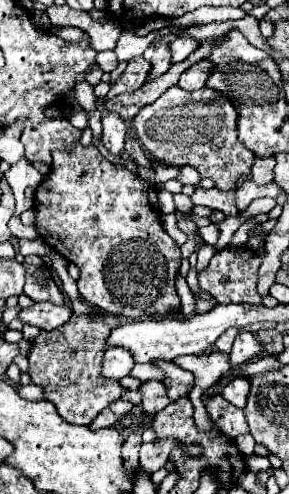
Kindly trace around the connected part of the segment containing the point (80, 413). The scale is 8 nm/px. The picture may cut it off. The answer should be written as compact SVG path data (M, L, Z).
M53 250L50 254L51 269L58 275L62 287L72 302L72 322L66 326L52 330L52 332L40 332L40 336L32 342L30 350L30 378L34 384L44 388L44 398L54 402L58 414L70 422L70 424L90 424L94 416L100 414L102 408L106 408L110 402L118 400L124 388L110 378L100 376L102 368L102 354L106 350L104 340L106 334L110 334L110 328L102 320L88 320L86 314L92 310L88 304L80 302L76 281L69 275L67 260Z

